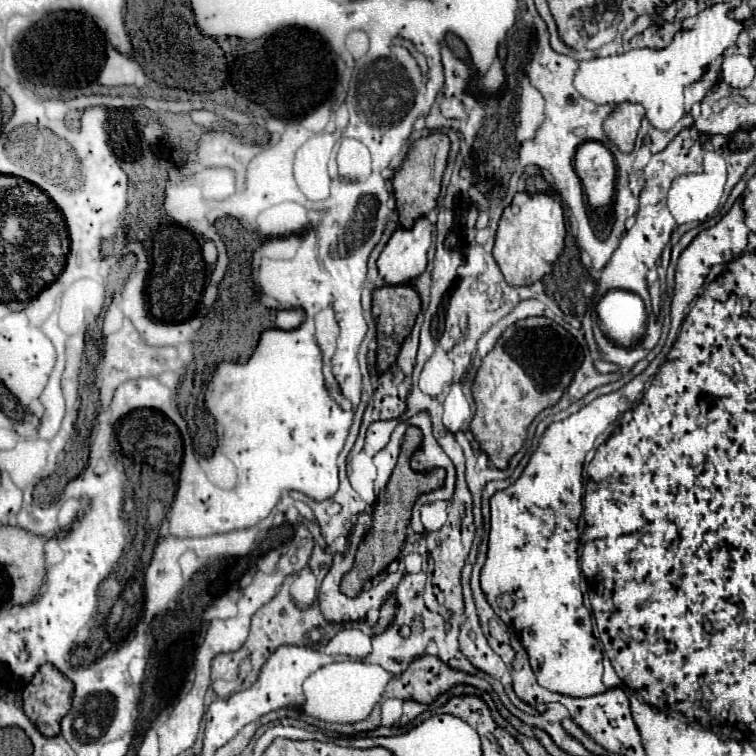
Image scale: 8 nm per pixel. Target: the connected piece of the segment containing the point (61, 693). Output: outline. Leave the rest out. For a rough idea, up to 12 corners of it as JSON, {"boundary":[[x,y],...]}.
{"boundary":[[42,664],[24,688],[26,716],[56,736],[72,706],[72,682]]}

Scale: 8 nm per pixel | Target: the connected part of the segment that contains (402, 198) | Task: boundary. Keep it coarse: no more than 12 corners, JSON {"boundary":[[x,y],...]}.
{"boundary":[[446,134],[412,144],[392,178],[400,224],[412,228],[440,196]]}

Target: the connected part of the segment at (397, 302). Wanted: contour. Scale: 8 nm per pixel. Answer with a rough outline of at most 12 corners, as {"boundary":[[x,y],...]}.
{"boundary":[[412,286],[372,294],[376,370],[388,370],[420,312]]}

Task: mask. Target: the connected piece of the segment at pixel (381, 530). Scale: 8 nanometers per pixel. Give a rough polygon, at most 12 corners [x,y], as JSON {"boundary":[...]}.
{"boundary":[[408,426],[398,464],[374,504],[374,522],[340,584],[358,596],[406,542],[412,506],[444,484],[446,470],[418,474]]}

